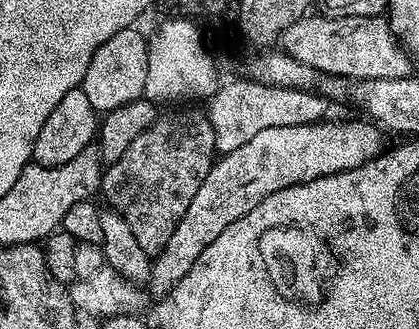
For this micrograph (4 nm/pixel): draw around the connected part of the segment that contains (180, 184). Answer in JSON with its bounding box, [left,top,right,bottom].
[101,109,216,257]

